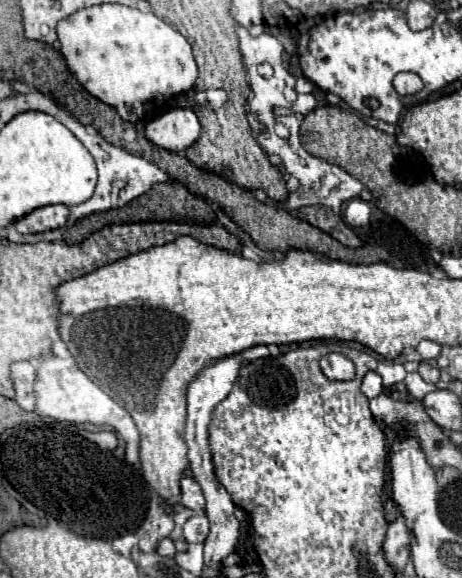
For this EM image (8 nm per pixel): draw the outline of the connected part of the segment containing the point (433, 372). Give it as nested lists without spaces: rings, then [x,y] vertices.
[[[421,362],[419,364],[419,374],[423,376],[425,382],[431,382],[431,384],[437,384],[439,382],[439,368],[427,364],[427,362]]]

